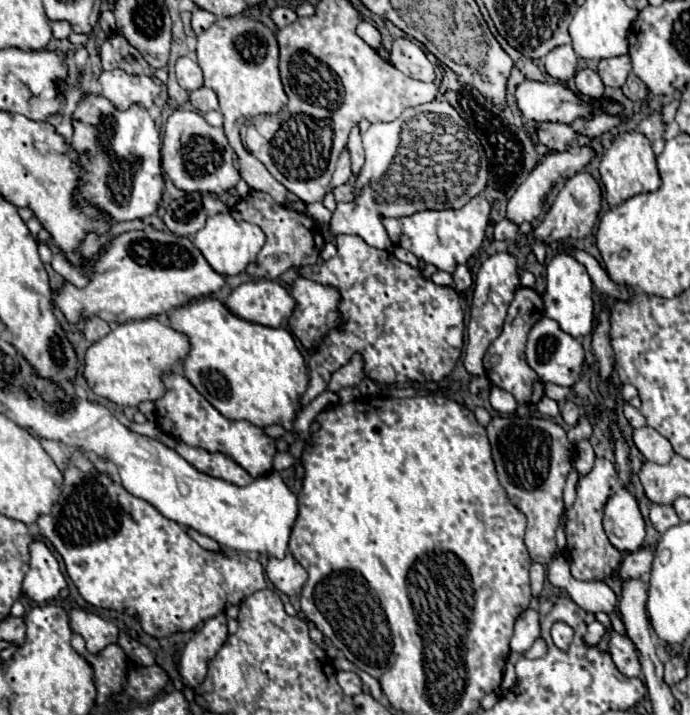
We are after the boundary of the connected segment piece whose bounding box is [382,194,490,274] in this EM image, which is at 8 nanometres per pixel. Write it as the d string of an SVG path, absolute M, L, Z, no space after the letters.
M478 194L460 210L422 210L412 216L384 218L382 224L396 246L410 250L416 258L424 258L426 264L434 264L438 270L454 274L456 266L468 264L482 246L486 226L490 220L490 202Z

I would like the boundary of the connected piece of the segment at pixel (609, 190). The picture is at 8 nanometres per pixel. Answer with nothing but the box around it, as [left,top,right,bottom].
[600,132,660,206]

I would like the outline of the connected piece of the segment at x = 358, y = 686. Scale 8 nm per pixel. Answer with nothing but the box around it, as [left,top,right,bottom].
[338,672,362,696]

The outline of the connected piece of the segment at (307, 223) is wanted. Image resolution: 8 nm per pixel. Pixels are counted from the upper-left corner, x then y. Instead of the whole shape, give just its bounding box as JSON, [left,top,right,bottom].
[236,190,324,280]

